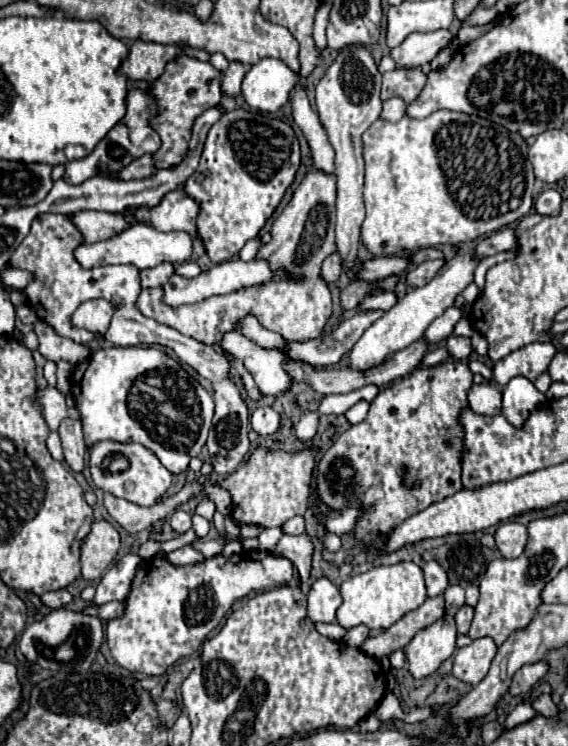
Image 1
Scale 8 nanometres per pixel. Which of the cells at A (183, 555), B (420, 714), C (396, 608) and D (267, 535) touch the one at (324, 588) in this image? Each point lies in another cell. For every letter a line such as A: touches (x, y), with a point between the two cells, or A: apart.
A: apart
B: apart
C: touches (341, 601)
D: apart

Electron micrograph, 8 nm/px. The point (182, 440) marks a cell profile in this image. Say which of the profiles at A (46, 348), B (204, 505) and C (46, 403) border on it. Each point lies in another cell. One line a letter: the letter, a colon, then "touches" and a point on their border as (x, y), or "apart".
A: touches (87, 357)
B: apart
C: touches (78, 411)

